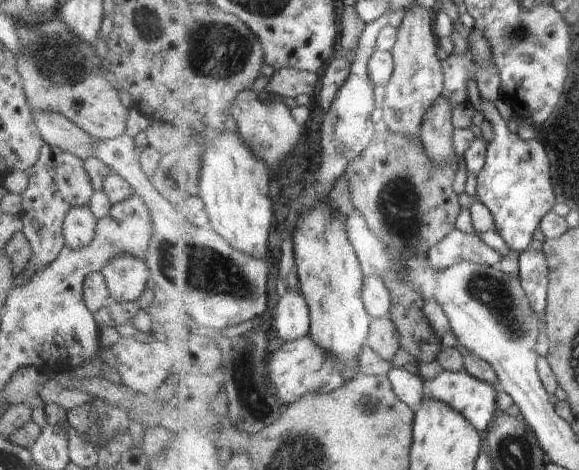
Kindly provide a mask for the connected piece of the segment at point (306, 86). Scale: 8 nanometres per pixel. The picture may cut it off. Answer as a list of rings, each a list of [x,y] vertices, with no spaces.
[[[282,68],[277,70],[274,76],[268,83],[267,92],[269,96],[282,96],[290,98],[298,98],[302,94],[308,94],[308,96],[314,96],[316,88],[318,88],[317,73],[310,71],[304,71],[293,68]]]

